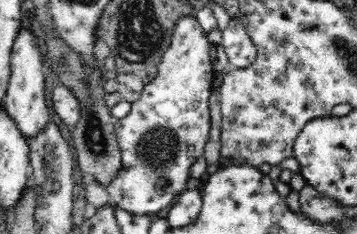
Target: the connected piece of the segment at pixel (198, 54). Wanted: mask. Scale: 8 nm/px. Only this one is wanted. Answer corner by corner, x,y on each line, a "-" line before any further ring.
181,17
174,28
169,47
162,54
155,77
144,85
139,100
131,104
130,112
114,121
117,143
120,147
122,168
107,186
110,201
118,208
135,215
160,212
170,206
184,190
190,179
190,166
204,154
210,134
210,96
216,77
210,57
211,43
197,18

